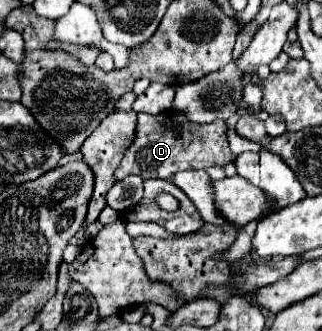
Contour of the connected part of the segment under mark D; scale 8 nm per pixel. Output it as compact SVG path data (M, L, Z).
M145 112L137 116L137 138L133 140L133 146L125 152L123 162L115 170L117 180L123 180L129 174L141 176L145 180L147 178L171 180L181 170L199 170L199 168L209 168L213 164L225 166L235 160L225 136L225 128L227 128L225 124L189 122L189 118L183 112L169 112L171 120L163 118L164 114L153 116Z

